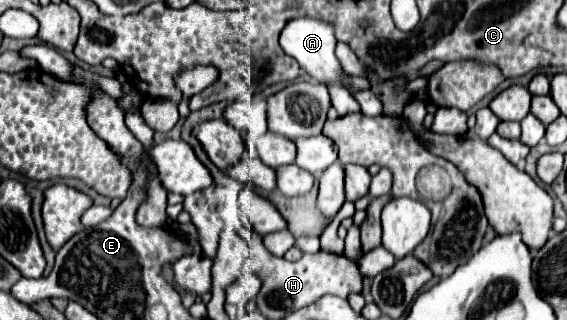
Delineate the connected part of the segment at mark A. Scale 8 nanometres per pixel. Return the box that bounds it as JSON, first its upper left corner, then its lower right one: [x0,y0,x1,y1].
[281,18,341,84]

